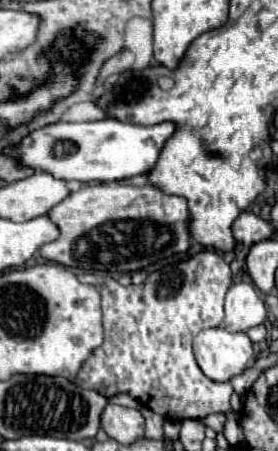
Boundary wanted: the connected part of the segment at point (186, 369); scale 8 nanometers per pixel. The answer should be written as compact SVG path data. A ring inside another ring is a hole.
M212 250L200 252L178 266L152 272L142 284L122 286L112 278L104 278L100 286L102 294L102 314L104 314L104 344L92 352L84 362L80 374L76 374L76 386L84 390L94 390L104 398L116 394L130 394L140 404L148 406L166 420L200 420L208 414L230 410L230 398L234 394L230 382L214 382L206 378L192 354L192 338L206 328L222 326L224 322L224 296L232 284L230 266L224 258Z

